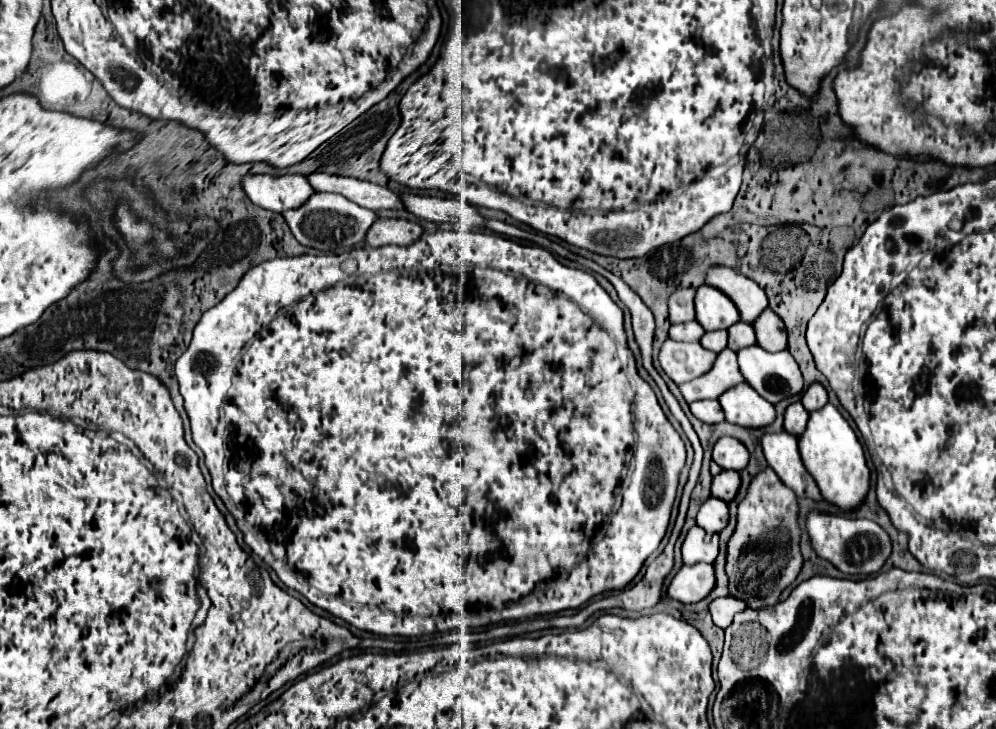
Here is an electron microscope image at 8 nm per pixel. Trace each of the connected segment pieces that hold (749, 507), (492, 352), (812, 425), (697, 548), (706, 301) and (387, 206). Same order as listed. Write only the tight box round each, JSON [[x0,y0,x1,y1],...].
[[726,468,802,608],[176,230,686,636],[798,404,870,510],[682,526,718,564],[696,284,740,330],[308,172,402,210]]

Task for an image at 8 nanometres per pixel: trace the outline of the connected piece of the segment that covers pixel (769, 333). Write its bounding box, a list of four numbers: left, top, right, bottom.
[754,308,788,352]

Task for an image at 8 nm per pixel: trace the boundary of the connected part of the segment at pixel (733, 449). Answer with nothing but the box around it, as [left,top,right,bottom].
[712,438,750,470]

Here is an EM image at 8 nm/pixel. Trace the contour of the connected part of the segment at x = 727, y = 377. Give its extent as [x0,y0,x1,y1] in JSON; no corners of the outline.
[680,348,744,404]

